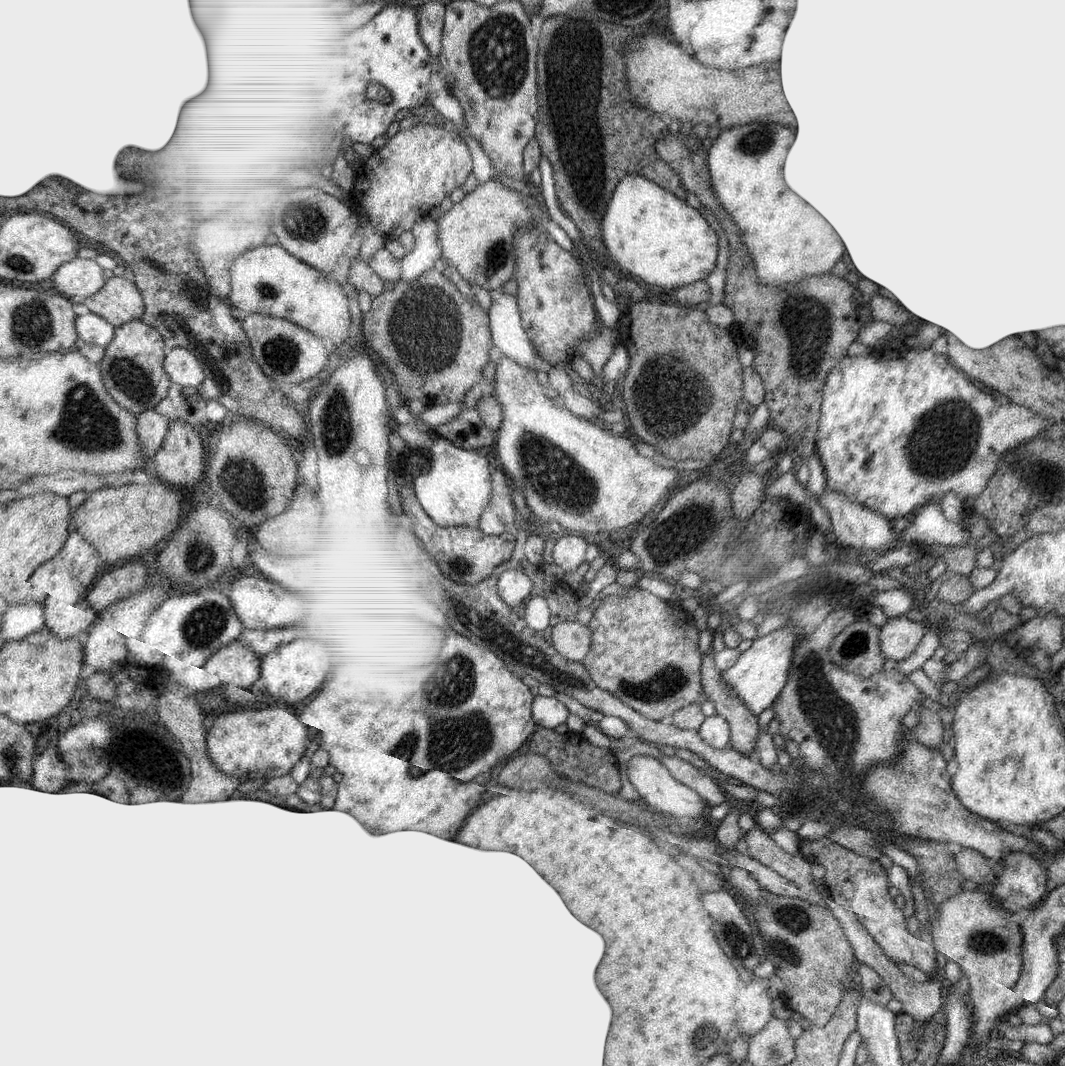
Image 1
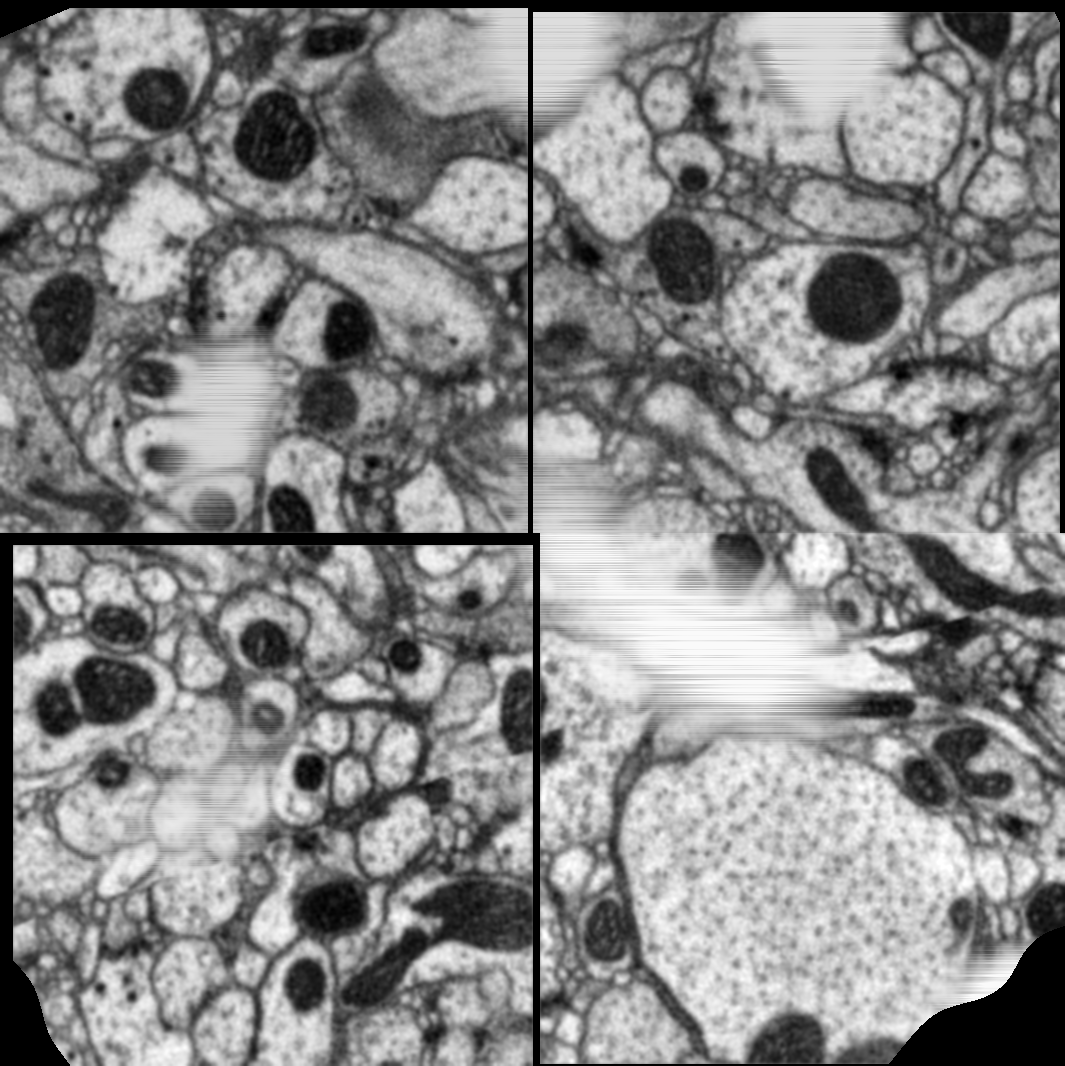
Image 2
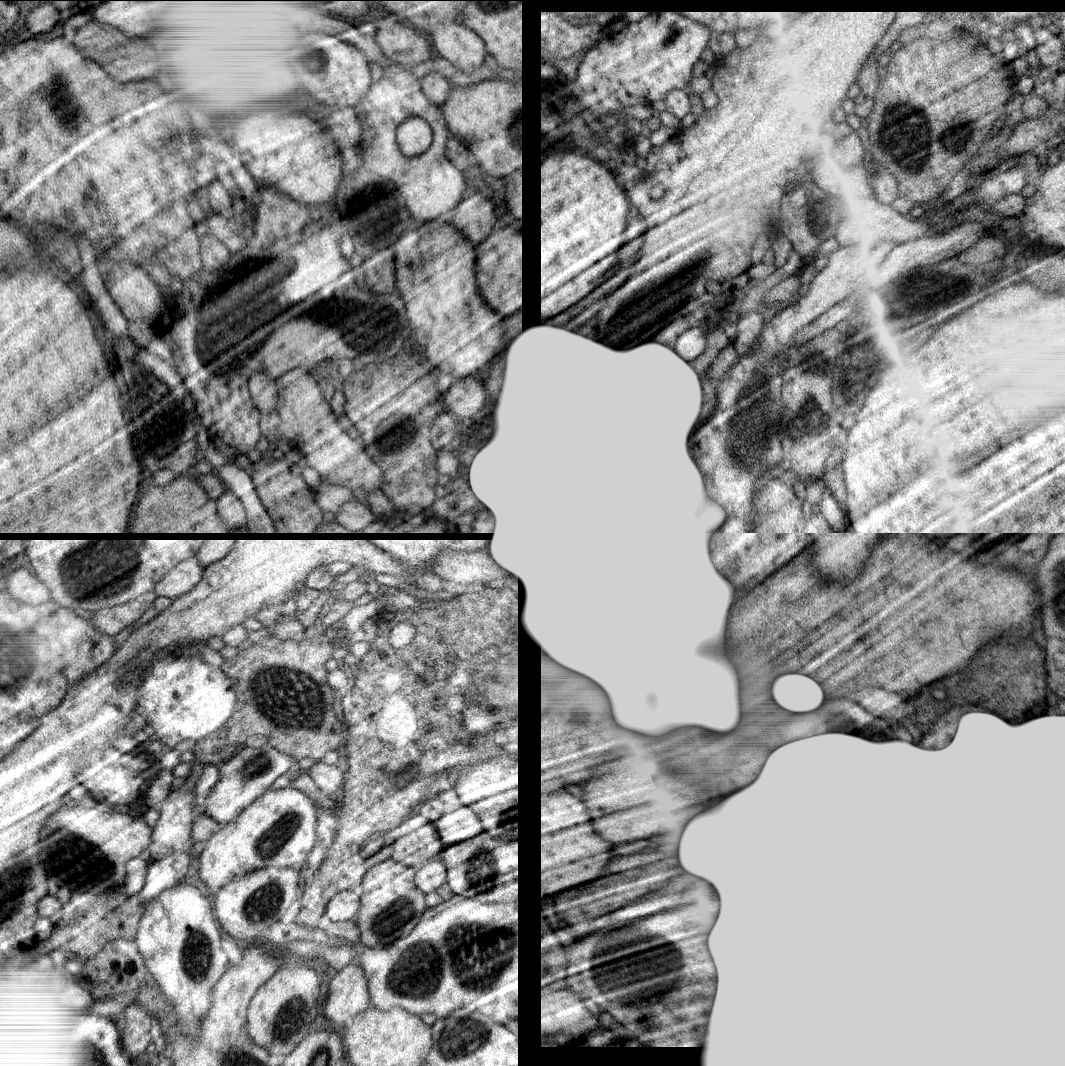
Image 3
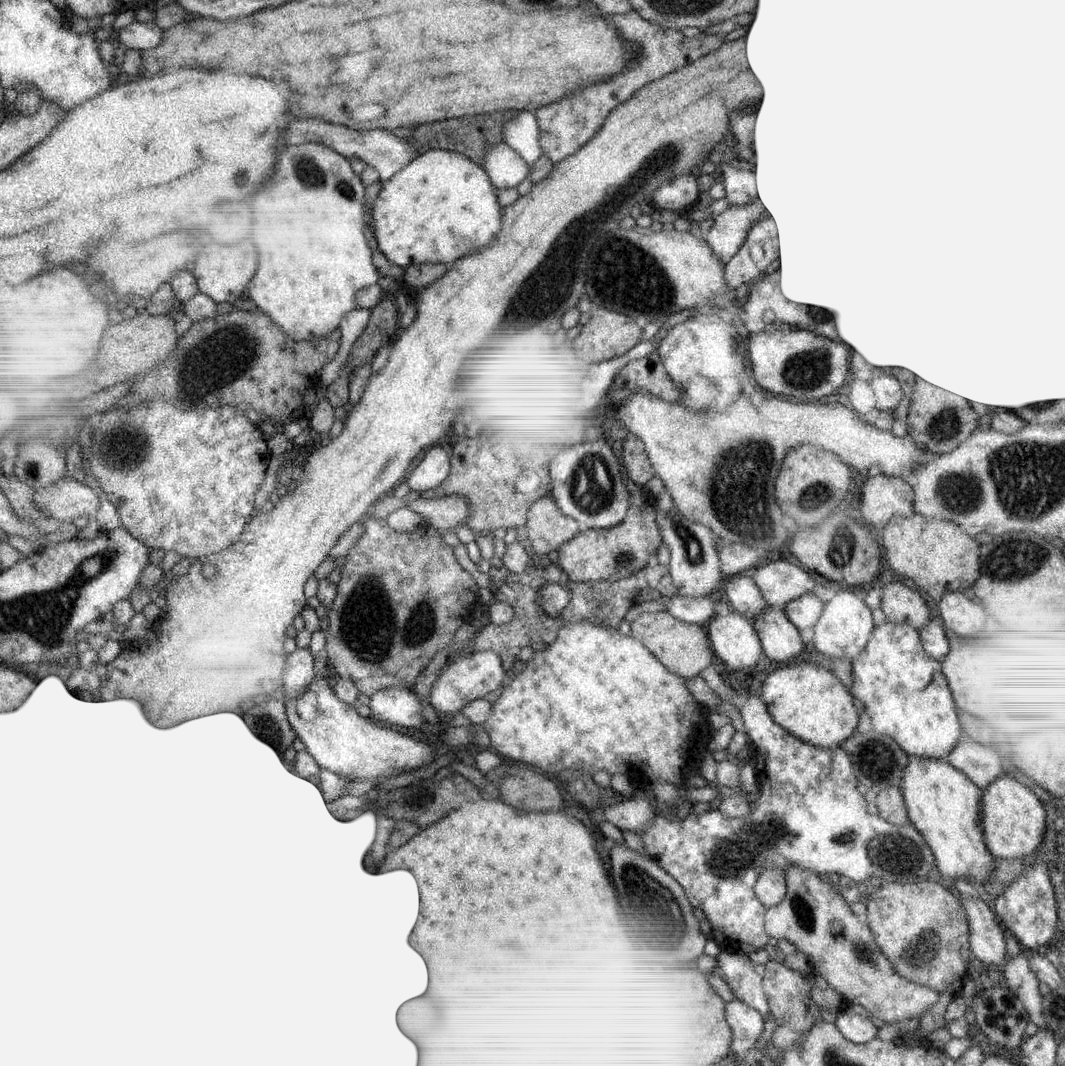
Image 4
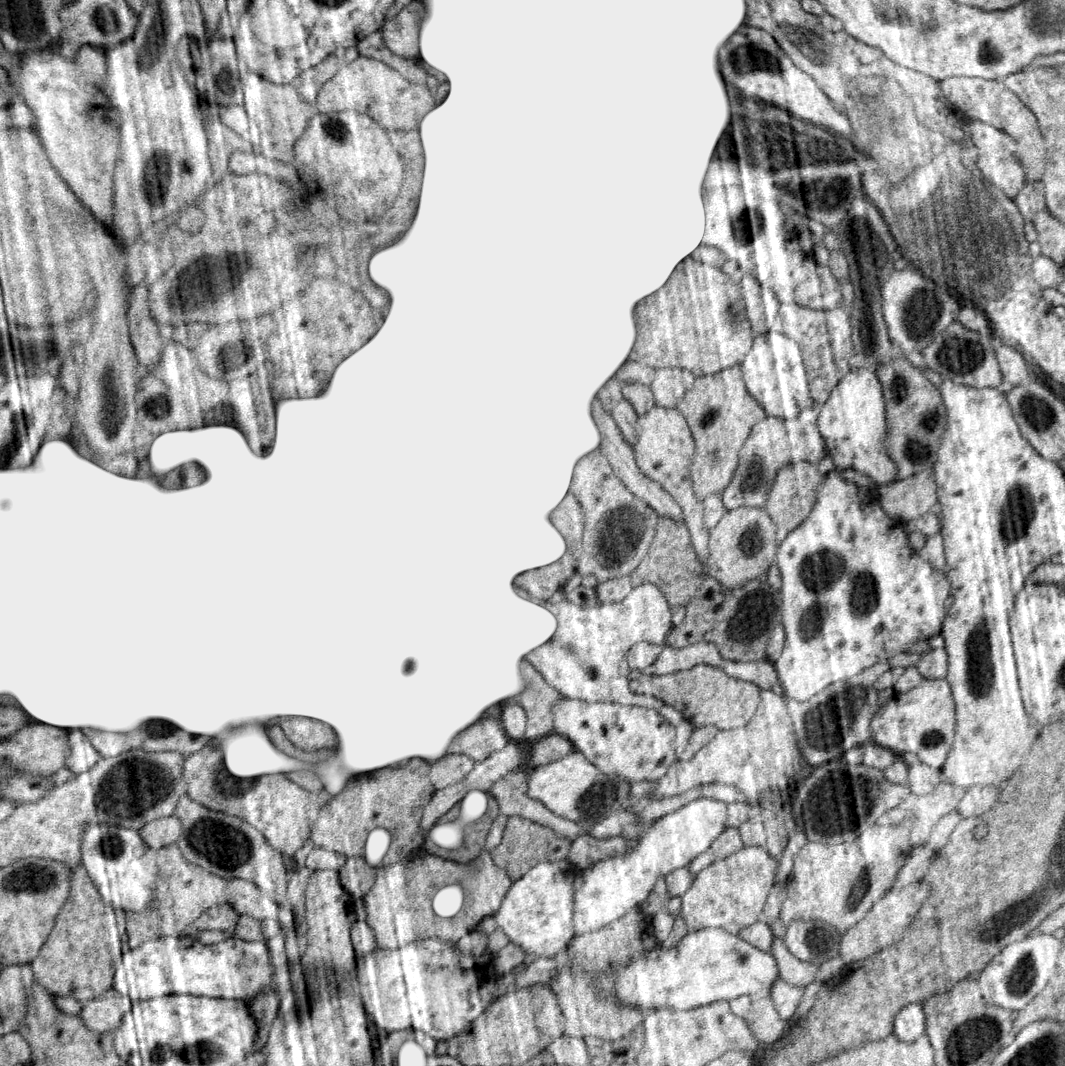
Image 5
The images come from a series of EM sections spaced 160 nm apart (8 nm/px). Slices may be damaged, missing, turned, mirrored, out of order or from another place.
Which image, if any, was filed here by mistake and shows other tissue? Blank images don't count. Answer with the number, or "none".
5

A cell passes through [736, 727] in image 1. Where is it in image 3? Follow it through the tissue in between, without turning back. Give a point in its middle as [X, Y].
[808, 218]

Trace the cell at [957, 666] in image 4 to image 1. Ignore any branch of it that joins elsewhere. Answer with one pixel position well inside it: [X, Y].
[31, 680]

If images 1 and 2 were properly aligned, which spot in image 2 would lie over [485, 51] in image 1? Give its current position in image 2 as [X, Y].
[258, 147]

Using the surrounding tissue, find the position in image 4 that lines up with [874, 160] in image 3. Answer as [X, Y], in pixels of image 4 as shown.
[327, 659]

